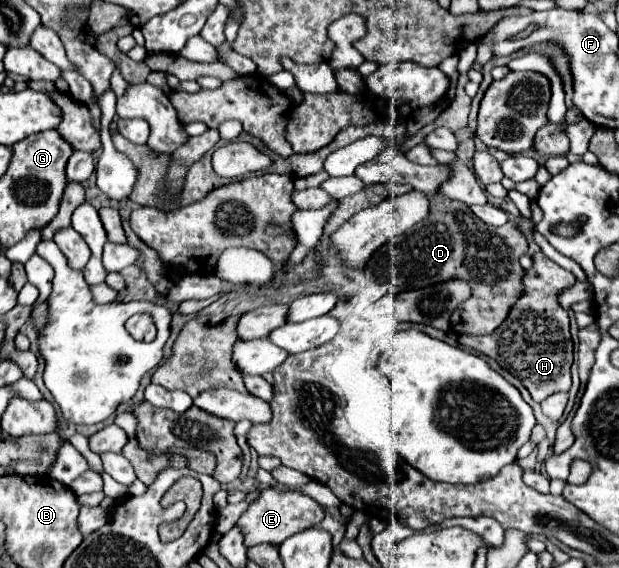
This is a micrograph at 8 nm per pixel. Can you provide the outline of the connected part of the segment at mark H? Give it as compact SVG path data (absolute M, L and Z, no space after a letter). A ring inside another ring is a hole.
M541 251L533 255L533 265L523 275L523 295L511 307L507 319L491 335L461 335L459 343L475 349L491 359L495 359L505 371L515 375L531 393L531 397L541 403L553 393L571 389L571 365L573 365L573 341L569 335L569 315L559 305L557 295L569 289L577 279L573 273L561 269L557 263L547 259ZM531 311L537 317L537 323L543 323L543 345L537 333L529 331L523 325L525 313Z

